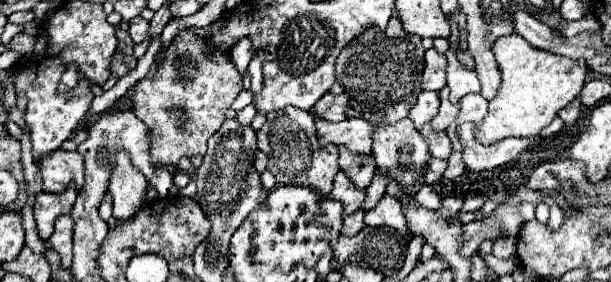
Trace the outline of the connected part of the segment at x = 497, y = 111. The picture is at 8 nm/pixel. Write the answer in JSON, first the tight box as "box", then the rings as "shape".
{"box":[477,34,587,144],"shape":[[[509,34],[499,38],[493,46],[495,58],[501,68],[501,90],[499,96],[489,102],[489,114],[477,124],[477,140],[483,144],[493,144],[509,136],[533,138],[541,128],[551,124],[561,108],[581,94],[587,76],[587,64],[571,60],[565,56],[551,54],[547,50],[537,50],[529,46],[519,34]]]}

